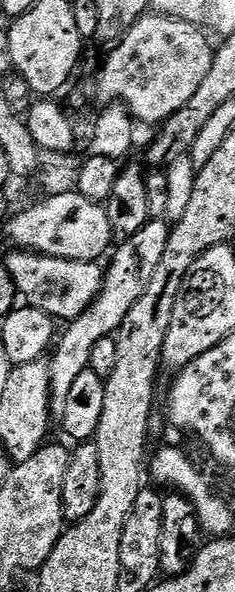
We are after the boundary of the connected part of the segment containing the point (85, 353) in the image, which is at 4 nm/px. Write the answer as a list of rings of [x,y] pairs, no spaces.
[[[151,221],[140,233],[129,236],[125,241],[117,244],[113,252],[114,260],[104,271],[102,282],[102,294],[94,300],[93,306],[89,307],[79,319],[73,320],[66,332],[61,332],[56,343],[56,350],[52,358],[52,399],[55,404],[62,405],[66,402],[68,392],[80,373],[90,370],[90,358],[93,350],[100,341],[111,338],[122,328],[122,323],[128,317],[128,313],[136,303],[144,297],[156,269],[160,265],[162,254],[165,253],[168,227]]]

